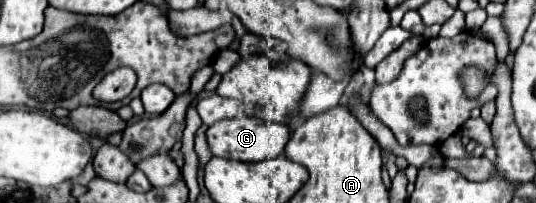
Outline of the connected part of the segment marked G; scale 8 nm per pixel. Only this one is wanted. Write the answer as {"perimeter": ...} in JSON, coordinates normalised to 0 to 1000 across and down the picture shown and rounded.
{"perimeter":[[[481,576],[422,586],[422,596],[410,596],[410,606],[399,606],[384,645],[384,695],[388,695],[392,754],[399,773],[437,783],[437,793],[496,793],[496,783],[515,783],[530,744],[537,685],[541,685],[541,626],[537,616],[489,596]]]}

